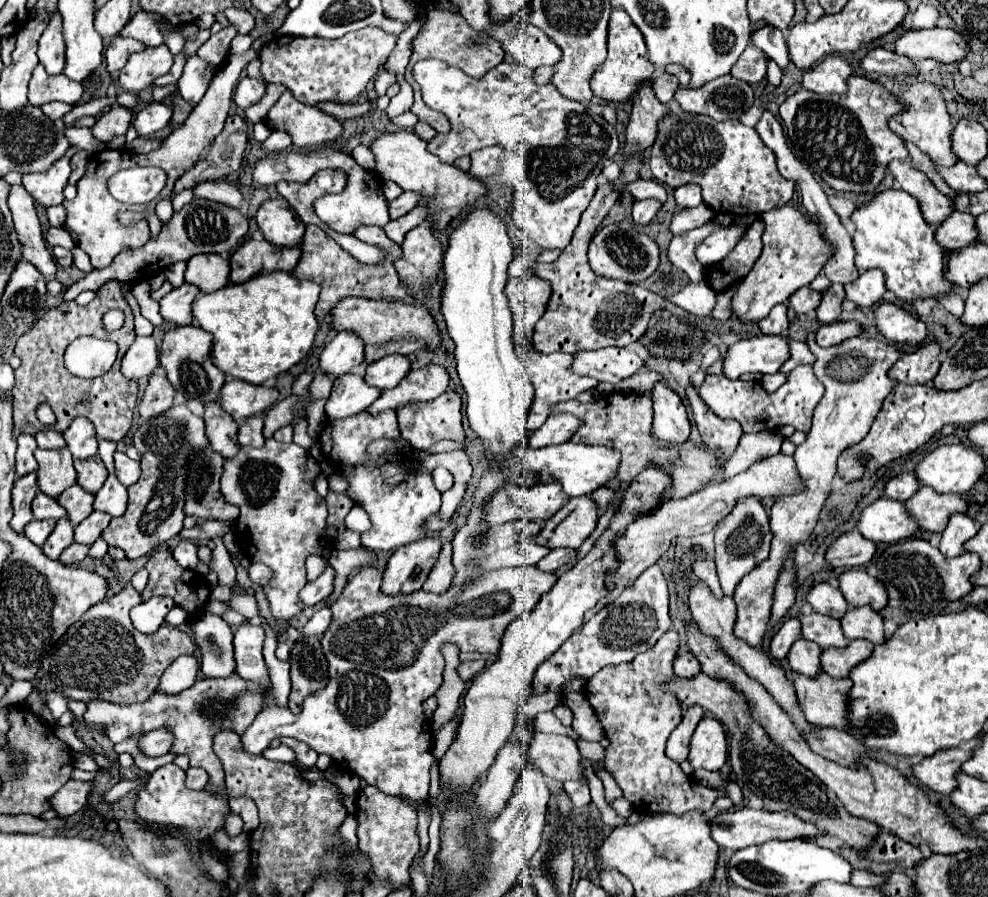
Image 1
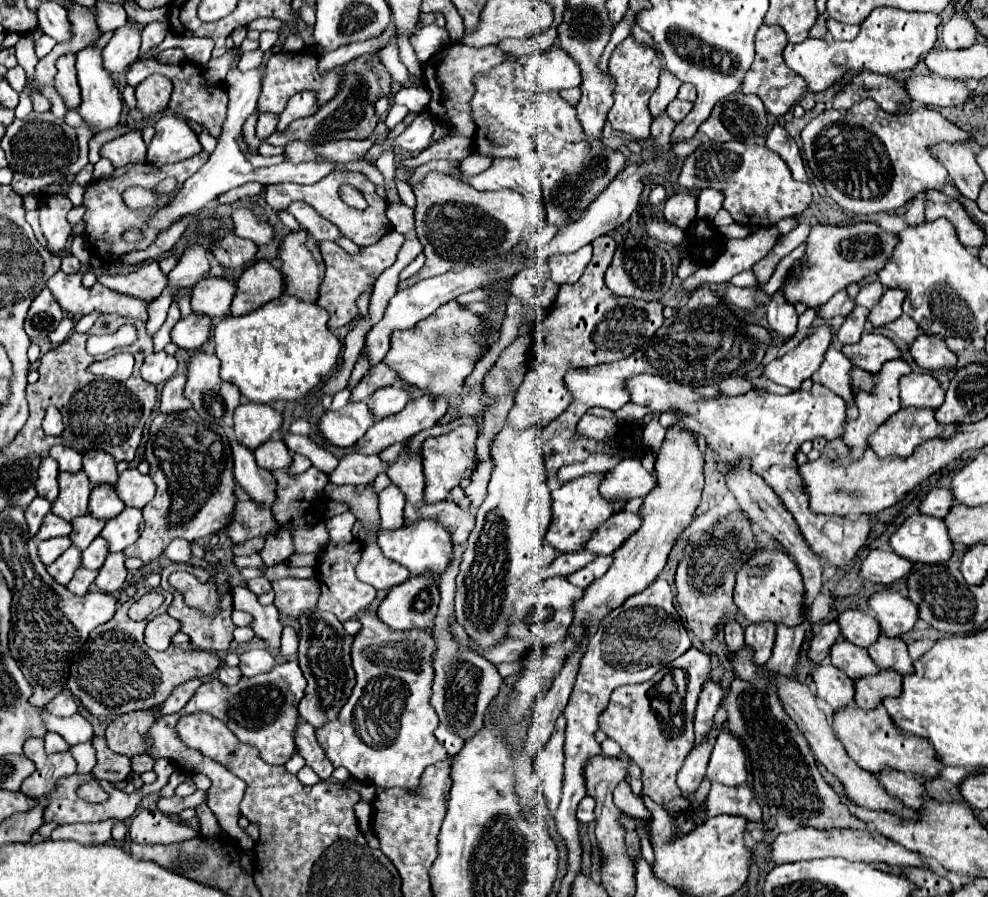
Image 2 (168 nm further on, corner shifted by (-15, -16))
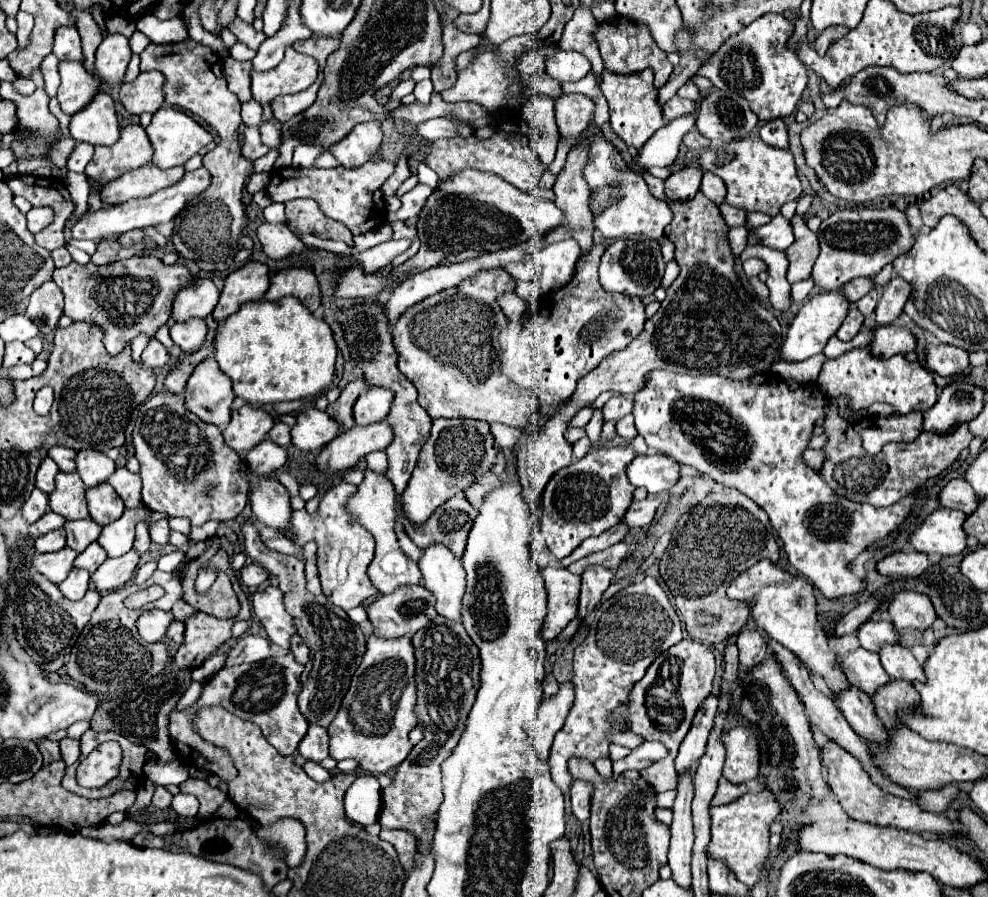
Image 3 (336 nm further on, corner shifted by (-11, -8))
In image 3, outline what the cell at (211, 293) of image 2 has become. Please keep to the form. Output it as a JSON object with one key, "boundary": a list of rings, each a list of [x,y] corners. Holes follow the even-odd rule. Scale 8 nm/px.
{"boundary":[[[208,278],[196,280],[176,294],[172,316],[176,322],[186,322],[188,318],[194,318],[194,316],[206,318],[216,308],[218,296],[220,296],[220,290],[212,280]]]}

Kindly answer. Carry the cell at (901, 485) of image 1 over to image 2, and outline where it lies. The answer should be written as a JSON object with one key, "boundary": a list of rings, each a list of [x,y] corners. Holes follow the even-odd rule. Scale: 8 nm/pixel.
{"boundary":[[[934,488],[922,500],[920,512],[928,514],[928,516],[934,516],[934,518],[944,518],[944,516],[948,516],[948,512],[950,512],[954,502],[956,500],[952,496],[952,490],[948,490],[948,488]]]}

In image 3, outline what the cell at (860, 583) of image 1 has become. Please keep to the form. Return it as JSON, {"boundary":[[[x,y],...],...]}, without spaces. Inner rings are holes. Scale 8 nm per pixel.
{"boundary":[[[900,590],[888,602],[888,614],[898,632],[902,630],[926,630],[936,620],[936,612],[932,612],[932,602],[926,594]]]}

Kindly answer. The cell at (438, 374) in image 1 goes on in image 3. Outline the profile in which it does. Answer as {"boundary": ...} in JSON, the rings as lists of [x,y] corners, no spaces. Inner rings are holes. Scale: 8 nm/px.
{"boundary":[[[374,422],[368,426],[354,424],[352,428],[340,432],[324,450],[318,454],[316,462],[324,470],[324,474],[332,476],[336,472],[352,468],[360,458],[374,450],[384,450],[392,442],[392,426],[382,422]]]}

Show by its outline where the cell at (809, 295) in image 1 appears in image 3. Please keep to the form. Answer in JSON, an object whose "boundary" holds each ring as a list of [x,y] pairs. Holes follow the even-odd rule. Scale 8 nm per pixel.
{"boundary":[[[856,278],[856,280],[852,280],[852,282],[848,282],[848,284],[842,286],[842,294],[844,294],[844,298],[846,298],[850,304],[854,304],[854,302],[858,302],[866,292],[870,292],[872,286],[874,286],[874,284],[872,284],[870,278]]]}

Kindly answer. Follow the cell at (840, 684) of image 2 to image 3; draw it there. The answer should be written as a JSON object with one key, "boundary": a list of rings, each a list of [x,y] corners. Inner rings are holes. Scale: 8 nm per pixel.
{"boundary":[[[848,686],[844,692],[836,692],[834,702],[838,704],[840,712],[852,724],[852,730],[858,736],[864,736],[868,740],[886,742],[886,730],[876,720],[876,714],[872,712],[872,704],[868,704],[868,694],[856,686]]]}

